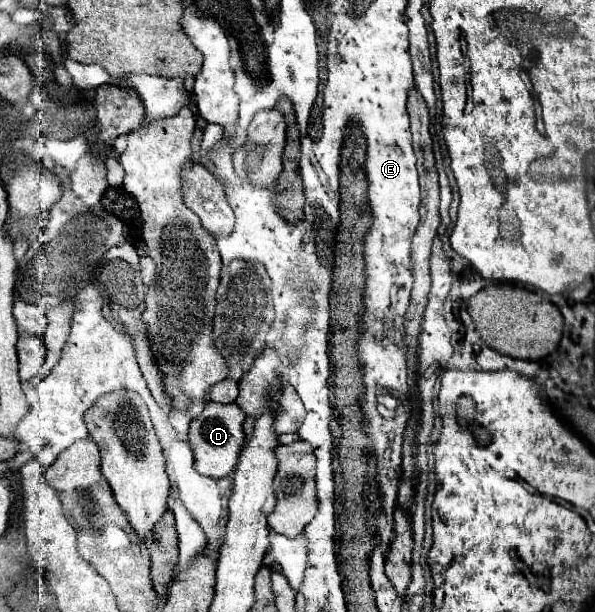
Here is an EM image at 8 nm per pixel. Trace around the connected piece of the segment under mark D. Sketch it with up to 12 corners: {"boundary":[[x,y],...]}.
{"boundary":[[208,402],[190,422],[194,468],[226,478],[244,446],[246,416]]}

